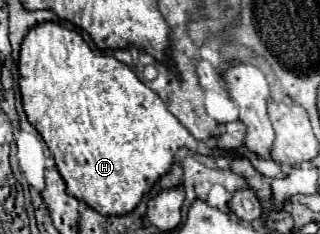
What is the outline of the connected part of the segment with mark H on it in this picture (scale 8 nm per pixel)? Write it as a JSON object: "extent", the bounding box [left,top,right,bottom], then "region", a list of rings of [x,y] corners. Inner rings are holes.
{"extent":[18,23,284,215],"region":[[[42,23],[30,29],[26,39],[22,41],[18,69],[24,111],[28,115],[28,121],[36,127],[36,131],[42,135],[48,149],[52,151],[56,167],[66,181],[66,191],[102,215],[130,213],[152,189],[152,185],[170,171],[174,163],[174,153],[180,147],[198,149],[198,153],[202,155],[226,159],[246,155],[262,175],[284,179],[284,169],[272,159],[258,159],[248,149],[234,149],[232,153],[228,153],[208,149],[204,143],[198,143],[188,133],[188,129],[182,127],[182,123],[166,109],[164,101],[152,89],[148,89],[128,65],[116,61],[114,57],[94,53],[90,45],[82,39],[82,35],[74,29],[66,29],[58,23]]]}

